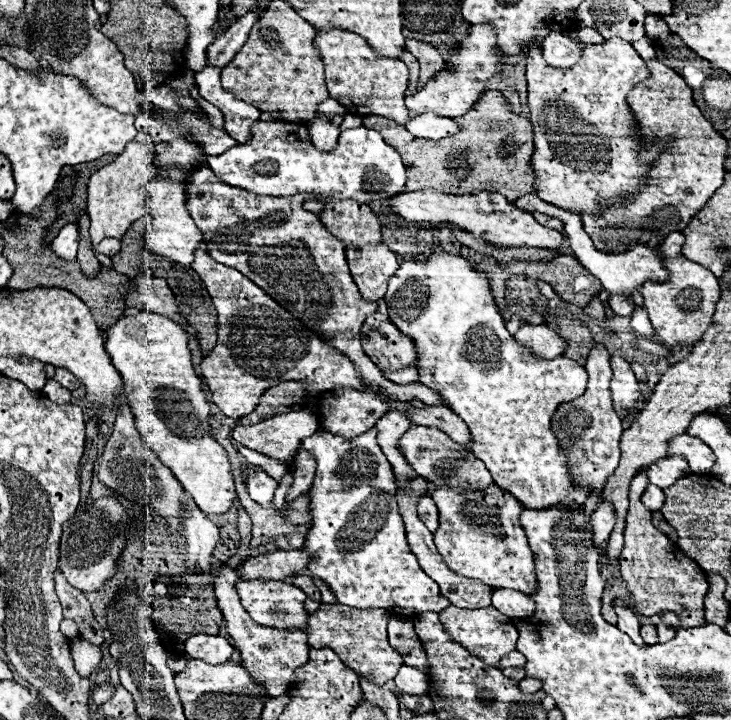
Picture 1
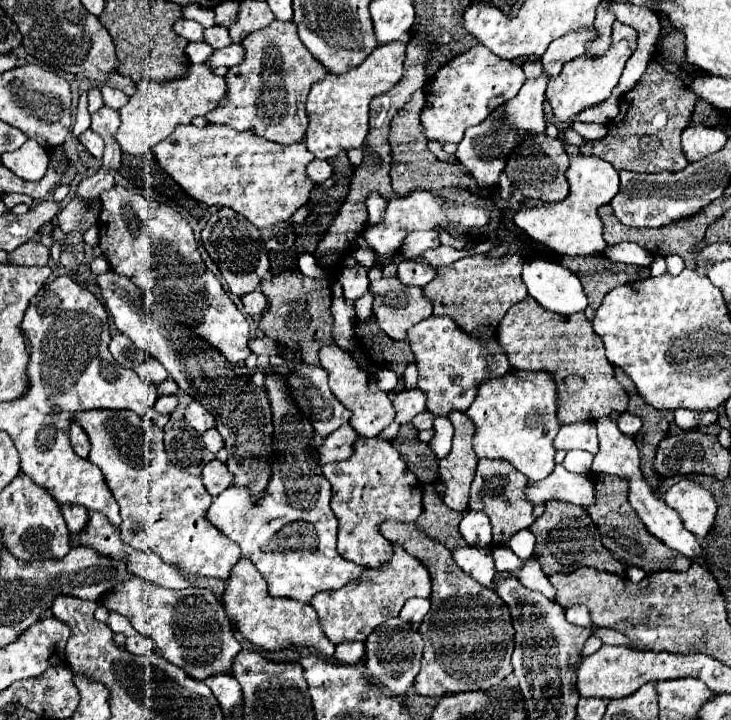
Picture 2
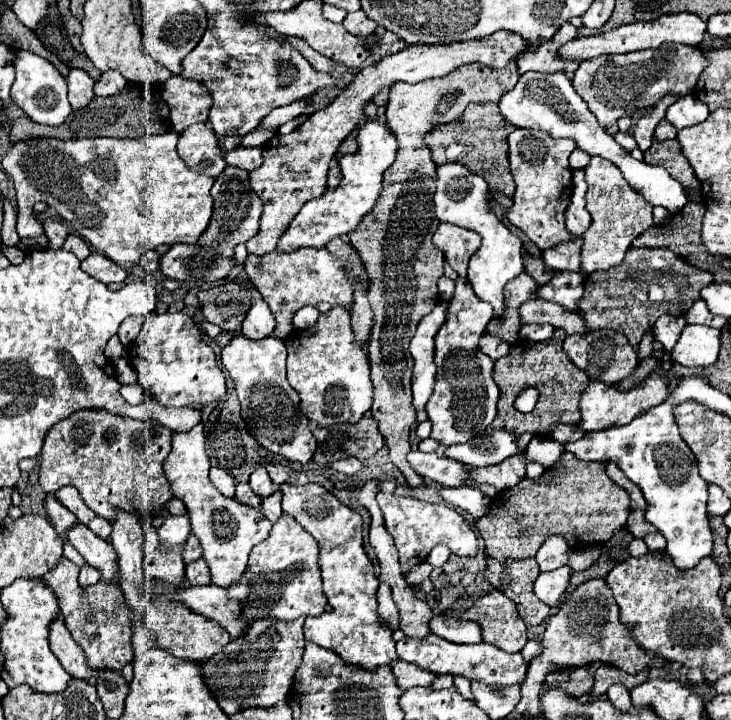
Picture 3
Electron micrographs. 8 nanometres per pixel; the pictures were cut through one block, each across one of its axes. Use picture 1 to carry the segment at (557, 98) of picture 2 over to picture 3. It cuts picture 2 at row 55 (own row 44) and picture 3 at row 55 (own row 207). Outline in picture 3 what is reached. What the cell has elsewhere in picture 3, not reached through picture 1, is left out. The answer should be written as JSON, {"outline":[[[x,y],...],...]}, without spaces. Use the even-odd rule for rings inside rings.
{"outline":[[[684,12],[684,14],[660,16],[660,18],[650,20],[650,22],[626,24],[626,26],[616,28],[616,30],[596,34],[590,38],[574,38],[574,40],[566,42],[564,46],[560,46],[558,54],[562,60],[578,60],[580,62],[580,60],[590,60],[594,56],[602,56],[602,54],[626,54],[626,52],[636,52],[636,50],[644,50],[644,48],[658,48],[664,42],[680,42],[680,44],[698,46],[702,42],[704,32],[706,32],[706,22],[696,14]]]}

